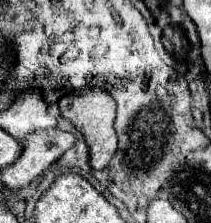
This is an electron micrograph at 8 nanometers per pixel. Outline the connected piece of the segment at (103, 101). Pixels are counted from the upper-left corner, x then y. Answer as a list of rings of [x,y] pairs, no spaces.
[[[84,89],[76,95],[64,95],[58,101],[58,107],[60,107],[60,115],[68,119],[84,135],[84,141],[90,149],[90,165],[94,169],[104,169],[114,157],[116,147],[118,147],[118,137],[114,131],[116,101],[102,89]]]

